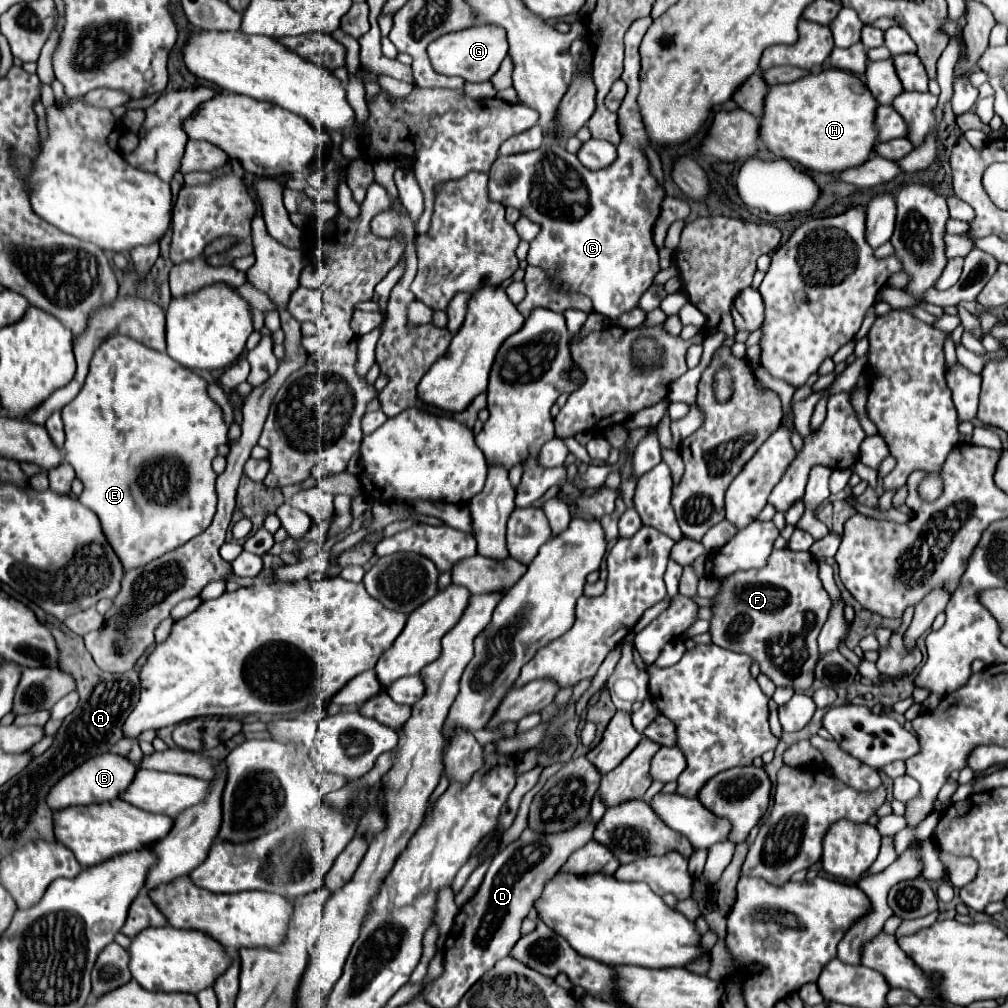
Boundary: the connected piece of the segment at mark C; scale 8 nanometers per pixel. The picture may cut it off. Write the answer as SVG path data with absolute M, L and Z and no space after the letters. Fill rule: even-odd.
M652 17L638 19L624 35L626 59L622 79L628 83L628 93L618 109L618 131L622 135L618 159L608 169L590 171L576 155L552 143L528 153L500 155L490 169L488 183L488 197L492 201L504 207L512 205L540 225L538 237L530 243L528 263L546 269L556 285L590 297L594 309L612 323L620 313L638 305L660 271L652 229L666 193L650 173L644 153L648 135L636 105L640 93L638 47L652 21Z

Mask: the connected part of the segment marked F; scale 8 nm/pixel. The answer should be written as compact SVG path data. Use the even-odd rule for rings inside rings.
M774 549L764 569L738 571L720 579L720 583L722 589L714 597L716 605L712 609L712 641L724 649L748 653L776 685L786 685L786 679L814 679L818 659L816 637L832 607L818 579L816 559L810 553ZM772 645L780 649L778 657L772 657Z

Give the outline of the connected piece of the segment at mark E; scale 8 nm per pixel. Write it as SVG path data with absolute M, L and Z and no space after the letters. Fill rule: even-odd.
M114 335L114 337L106 339L94 353L94 357L90 361L90 373L86 377L86 383L84 383L82 391L62 409L62 421L64 421L64 429L66 429L64 459L72 465L76 477L84 485L80 503L98 515L104 535L108 537L108 543L116 549L116 555L122 559L120 563L124 565L124 571L136 569L140 565L148 565L148 561L154 561L156 557L168 553L170 549L178 549L180 545L188 543L192 537L202 533L212 523L214 513L216 513L216 489L214 489L216 473L212 469L212 459L218 455L216 453L218 445L228 443L228 427L222 419L222 409L208 397L206 381L200 375L192 373L190 369L184 369L182 365L176 365L176 361L172 361L166 353L158 353L126 335Z

